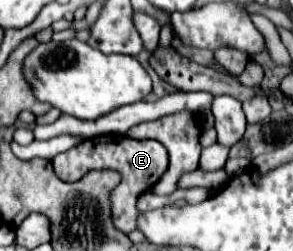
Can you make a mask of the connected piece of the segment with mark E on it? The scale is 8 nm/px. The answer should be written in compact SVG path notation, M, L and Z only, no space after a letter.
M96 136L88 138L86 142L80 142L76 148L58 154L54 160L54 170L58 178L66 182L75 182L75 176L84 176L90 170L118 170L122 174L122 182L112 190L112 218L114 226L124 230L126 234L136 230L136 220L138 220L138 208L136 202L146 192L152 188L162 174L168 168L168 152L158 140L132 140L126 136Z

